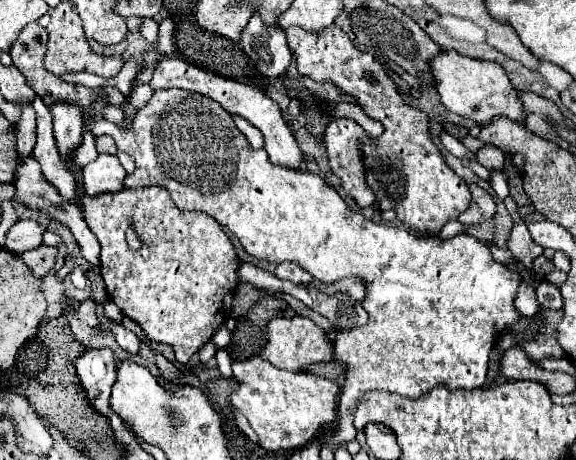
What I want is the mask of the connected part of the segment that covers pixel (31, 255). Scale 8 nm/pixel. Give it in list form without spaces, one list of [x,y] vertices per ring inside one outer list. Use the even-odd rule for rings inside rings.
[[[40,245],[40,247],[36,247],[36,249],[24,251],[24,253],[20,255],[20,259],[22,259],[22,261],[26,263],[26,267],[34,273],[34,277],[42,277],[42,275],[46,275],[46,273],[54,267],[56,253],[58,253],[56,247]]]

